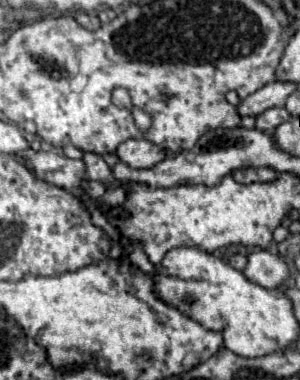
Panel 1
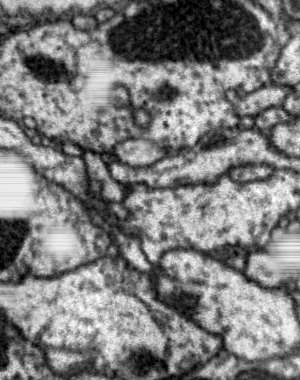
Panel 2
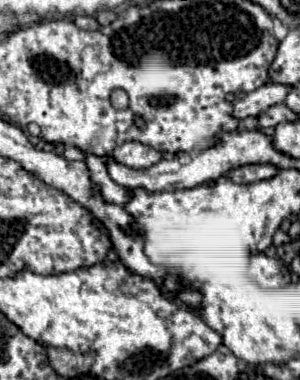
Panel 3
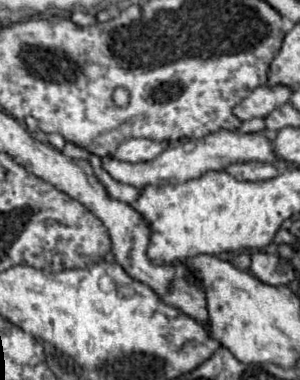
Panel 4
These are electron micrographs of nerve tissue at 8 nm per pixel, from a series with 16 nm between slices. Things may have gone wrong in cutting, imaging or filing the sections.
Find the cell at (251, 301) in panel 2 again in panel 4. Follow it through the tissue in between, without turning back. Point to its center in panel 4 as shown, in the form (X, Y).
(259, 323)

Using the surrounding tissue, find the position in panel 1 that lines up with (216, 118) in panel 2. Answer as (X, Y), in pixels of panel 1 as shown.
(215, 120)

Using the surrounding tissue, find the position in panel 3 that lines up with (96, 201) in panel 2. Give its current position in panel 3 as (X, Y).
(96, 205)

